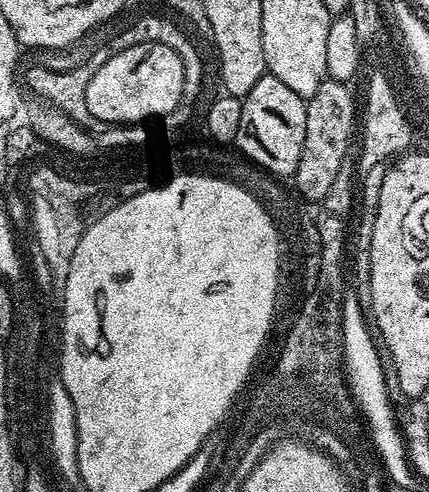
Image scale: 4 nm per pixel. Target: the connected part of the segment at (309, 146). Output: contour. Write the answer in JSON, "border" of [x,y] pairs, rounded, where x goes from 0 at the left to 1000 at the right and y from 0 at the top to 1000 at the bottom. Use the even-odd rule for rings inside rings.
{"border":[[[762,157],[727,197],[713,203],[716,240],[706,307],[683,358],[683,370],[711,404],[765,407],[767,384],[790,343],[804,337],[823,246],[828,242],[830,248],[832,242],[832,222],[828,230],[828,209],[811,179],[811,171]]]}

